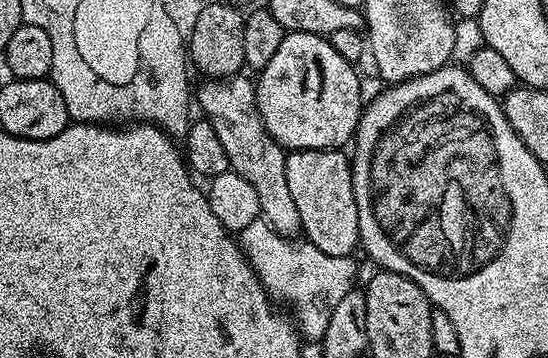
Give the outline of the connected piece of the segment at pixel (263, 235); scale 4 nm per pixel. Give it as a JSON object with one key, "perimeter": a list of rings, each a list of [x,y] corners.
{"perimeter":[[[262,216],[253,220],[249,228],[238,231],[237,241],[243,247],[244,256],[255,269],[255,274],[267,293],[276,303],[284,302],[279,304],[293,315],[294,325],[300,335],[304,339],[321,340],[325,336],[325,328],[331,315],[331,306],[323,298],[334,303],[341,300],[341,296],[345,296],[345,292],[349,292],[356,285],[356,259],[351,256],[325,256],[321,248],[309,241],[281,236]]]}

